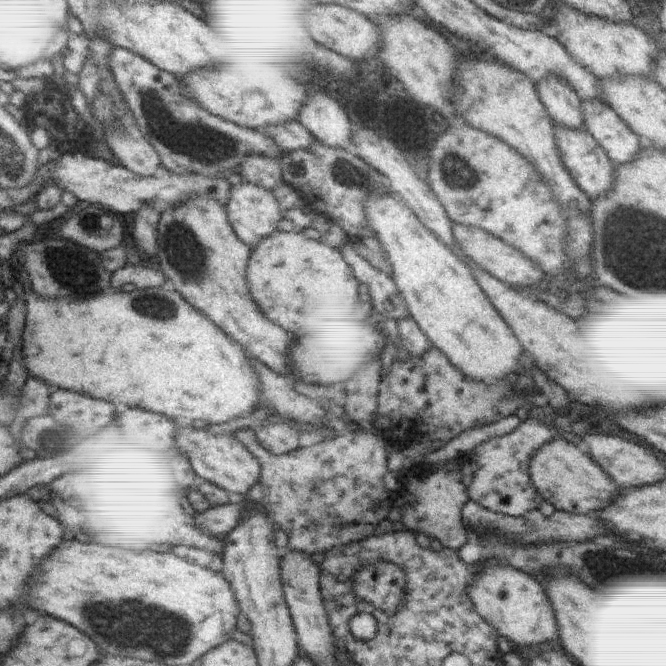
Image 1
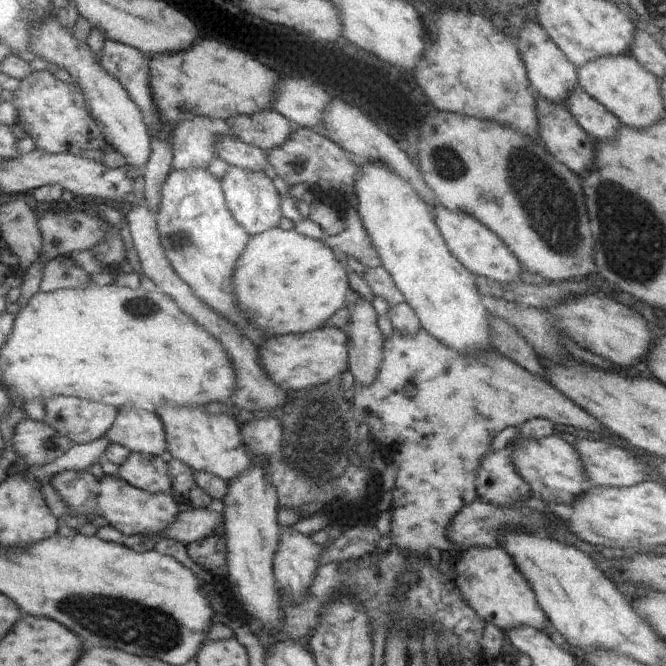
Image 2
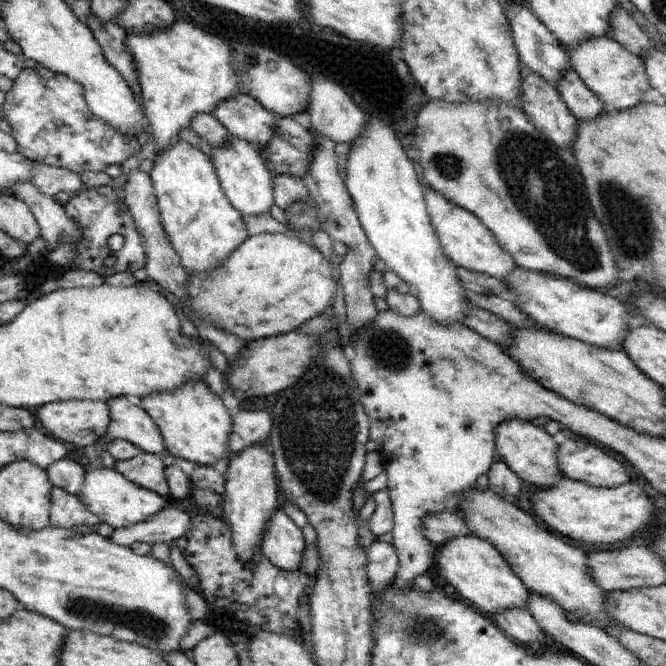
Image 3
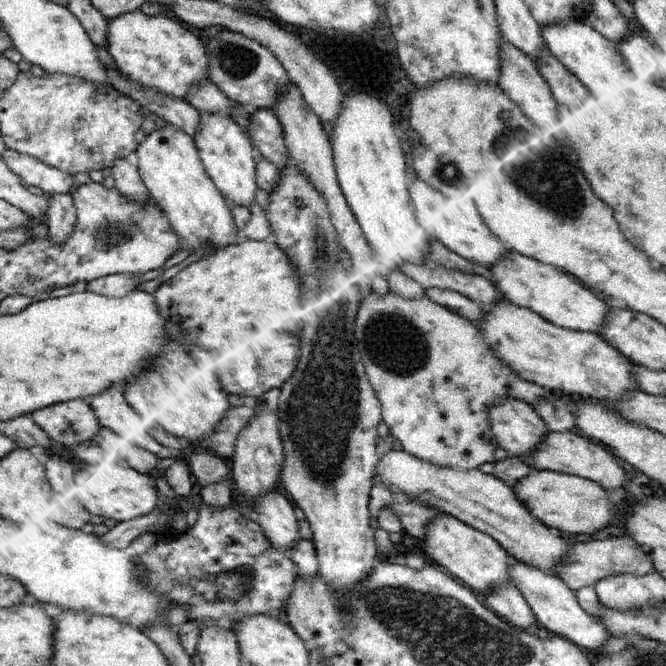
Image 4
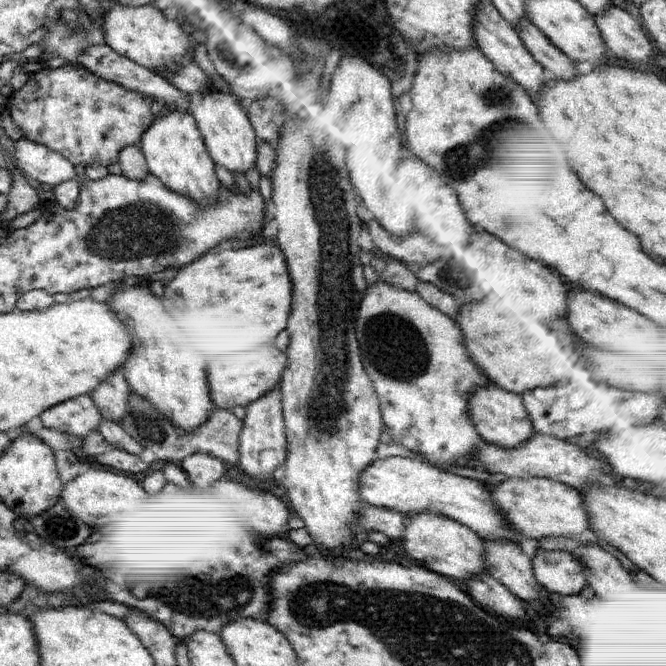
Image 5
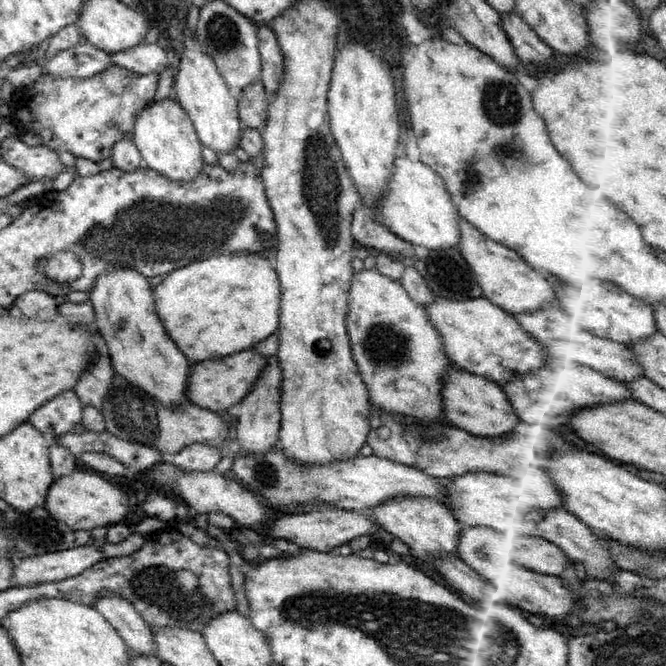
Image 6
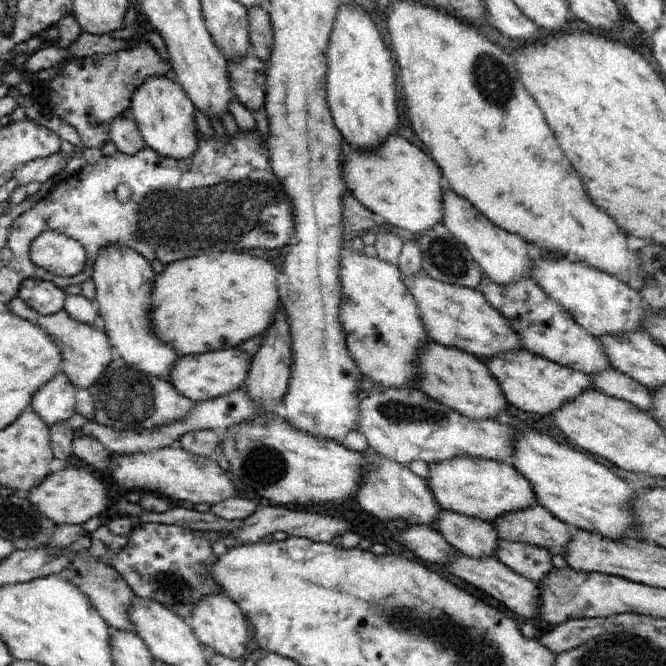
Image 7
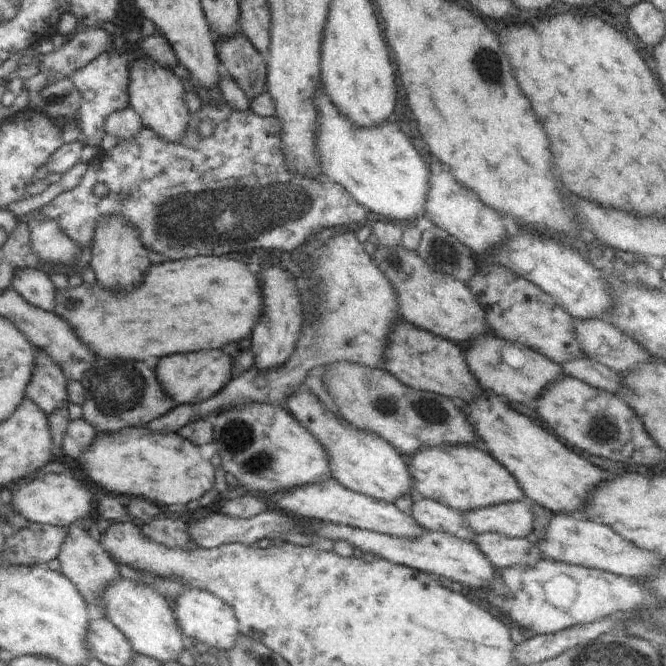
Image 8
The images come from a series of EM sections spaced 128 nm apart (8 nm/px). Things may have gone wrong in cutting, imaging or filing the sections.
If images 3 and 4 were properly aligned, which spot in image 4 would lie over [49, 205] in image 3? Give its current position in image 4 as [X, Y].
[44, 209]

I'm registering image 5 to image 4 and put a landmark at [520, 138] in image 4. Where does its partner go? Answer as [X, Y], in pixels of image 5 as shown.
[518, 126]

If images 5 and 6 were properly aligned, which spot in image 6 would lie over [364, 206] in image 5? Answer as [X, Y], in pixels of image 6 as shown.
[357, 210]

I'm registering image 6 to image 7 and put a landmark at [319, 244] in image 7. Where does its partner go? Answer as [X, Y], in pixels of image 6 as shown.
[318, 252]

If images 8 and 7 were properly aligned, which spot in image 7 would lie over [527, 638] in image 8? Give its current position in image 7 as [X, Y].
[527, 638]

